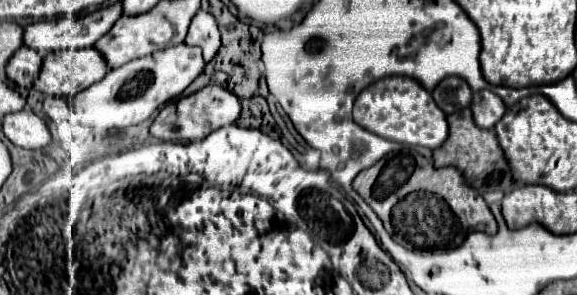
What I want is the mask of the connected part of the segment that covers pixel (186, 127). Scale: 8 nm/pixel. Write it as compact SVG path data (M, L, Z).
M205 86L165 106L155 118L155 122L151 124L151 136L159 140L173 140L173 142L195 142L195 140L203 140L207 134L223 126L235 124L239 116L241 116L241 102L233 92L221 86Z

